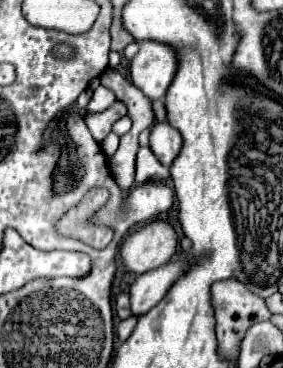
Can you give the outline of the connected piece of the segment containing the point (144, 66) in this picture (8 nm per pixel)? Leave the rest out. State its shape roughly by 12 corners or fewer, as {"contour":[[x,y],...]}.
{"contour":[[142,42],[130,62],[132,82],[164,98],[176,70],[174,52]]}

